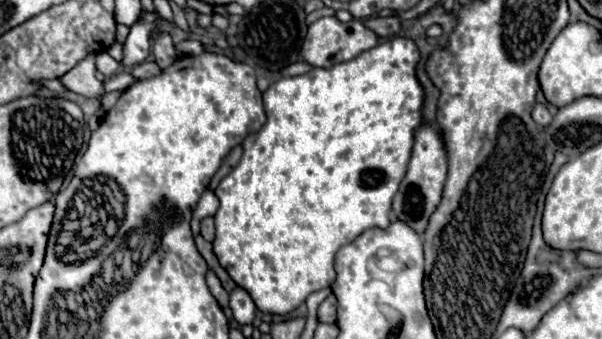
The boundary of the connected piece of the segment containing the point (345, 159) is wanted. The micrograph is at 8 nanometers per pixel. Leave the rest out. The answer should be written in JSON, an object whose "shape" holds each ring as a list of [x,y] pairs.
{"shape":[[[394,37],[384,43],[378,43],[376,47],[360,53],[352,61],[338,63],[330,69],[324,67],[314,67],[310,73],[296,75],[296,77],[280,77],[276,83],[268,87],[264,93],[264,111],[268,115],[266,125],[250,133],[242,141],[242,159],[240,163],[220,181],[216,187],[216,195],[220,199],[220,207],[214,215],[216,223],[216,239],[214,239],[214,253],[220,259],[220,265],[230,273],[230,277],[236,281],[236,285],[244,287],[256,307],[264,313],[274,313],[274,315],[286,315],[294,311],[298,305],[306,301],[306,297],[318,289],[330,287],[334,283],[334,255],[342,245],[352,243],[360,233],[366,229],[378,227],[386,229],[390,225],[390,209],[392,209],[392,197],[396,195],[400,181],[404,179],[410,151],[414,145],[414,131],[422,123],[422,105],[424,105],[424,87],[420,85],[416,77],[416,65],[420,61],[420,51],[416,43],[408,37]]]}

